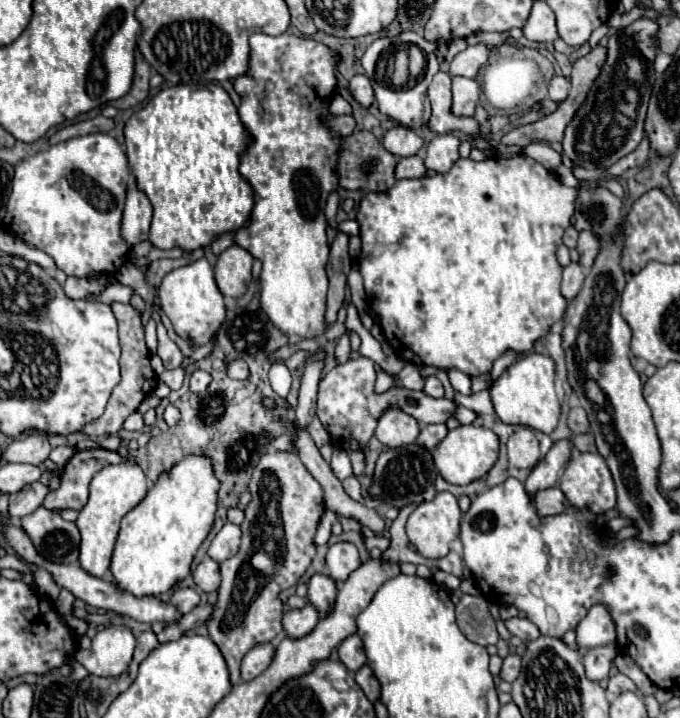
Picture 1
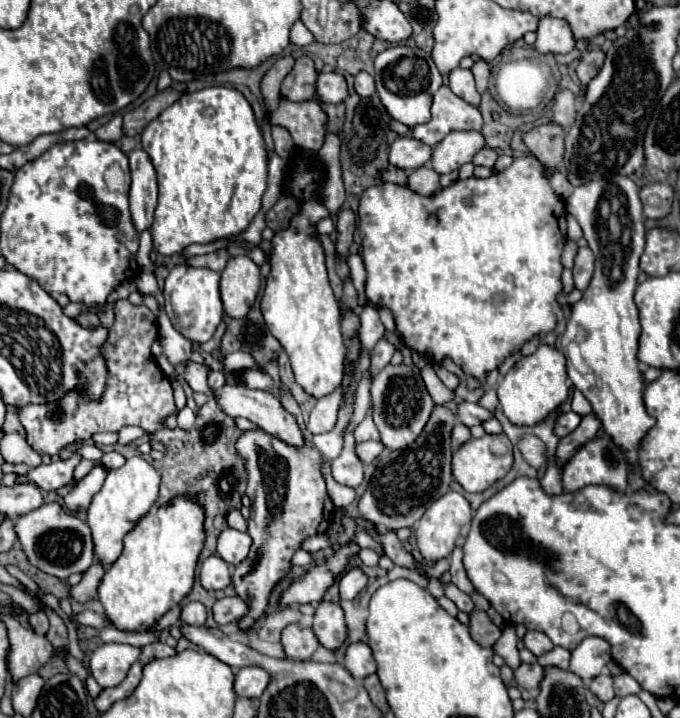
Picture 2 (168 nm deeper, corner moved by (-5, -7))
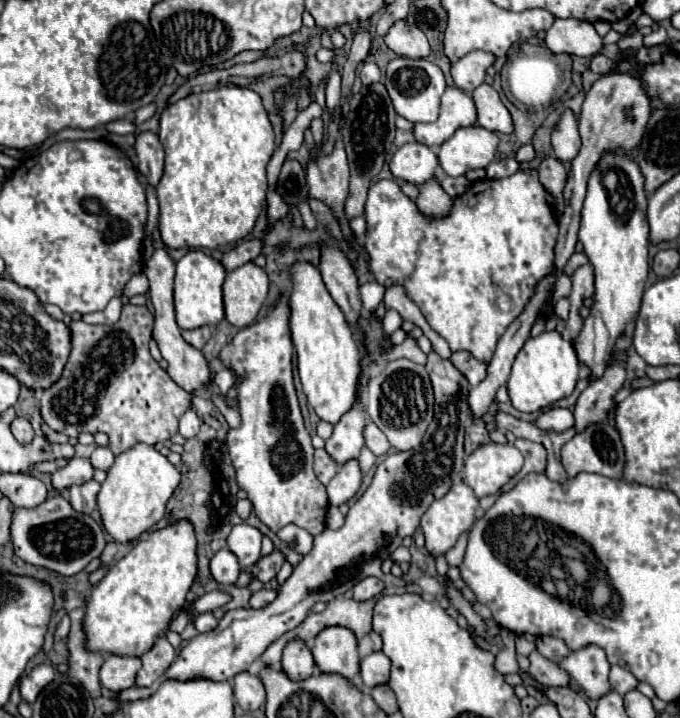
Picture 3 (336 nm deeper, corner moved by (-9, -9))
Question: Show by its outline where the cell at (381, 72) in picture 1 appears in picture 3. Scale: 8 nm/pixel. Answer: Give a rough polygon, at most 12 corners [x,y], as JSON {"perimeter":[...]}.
{"perimeter":[[395,58],[383,84],[395,112],[433,122],[445,76],[429,60]]}

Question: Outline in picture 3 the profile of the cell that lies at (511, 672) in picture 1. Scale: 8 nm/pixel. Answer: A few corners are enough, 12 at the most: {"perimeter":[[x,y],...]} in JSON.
{"perimeter":[[529,654],[529,674],[541,686],[569,686],[569,674],[557,662]]}

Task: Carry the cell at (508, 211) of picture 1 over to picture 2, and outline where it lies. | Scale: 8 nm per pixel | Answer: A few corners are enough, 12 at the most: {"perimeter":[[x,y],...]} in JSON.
{"perimeter":[[515,158],[359,200],[367,300],[485,378],[565,318],[567,212]]}

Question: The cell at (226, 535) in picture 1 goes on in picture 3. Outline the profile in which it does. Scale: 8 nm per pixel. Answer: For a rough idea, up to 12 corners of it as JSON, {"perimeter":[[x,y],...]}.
{"perimeter":[[245,522],[227,538],[243,568],[261,558],[261,530]]}

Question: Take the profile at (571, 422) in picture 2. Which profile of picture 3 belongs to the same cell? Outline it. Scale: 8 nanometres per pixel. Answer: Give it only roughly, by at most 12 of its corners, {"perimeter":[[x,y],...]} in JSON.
{"perimeter":[[551,408],[533,424],[547,432],[573,428],[571,410]]}

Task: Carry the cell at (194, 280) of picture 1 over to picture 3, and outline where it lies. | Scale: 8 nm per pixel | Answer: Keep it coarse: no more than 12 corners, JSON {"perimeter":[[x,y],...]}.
{"perimeter":[[201,250],[175,272],[183,330],[219,324],[225,266]]}

